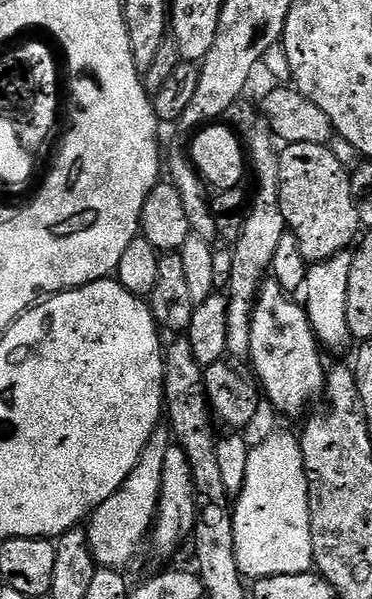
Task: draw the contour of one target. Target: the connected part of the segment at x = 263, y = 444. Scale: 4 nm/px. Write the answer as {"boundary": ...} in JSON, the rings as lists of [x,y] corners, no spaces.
{"boundary":[[[274,431],[250,448],[248,473],[232,503],[236,565],[247,580],[304,573],[314,567],[308,481],[297,434]]]}

